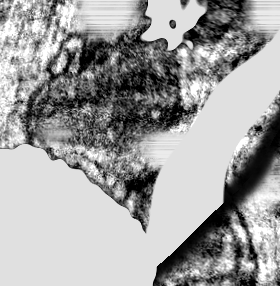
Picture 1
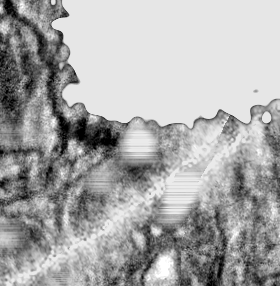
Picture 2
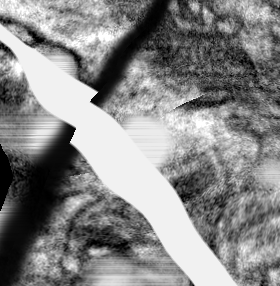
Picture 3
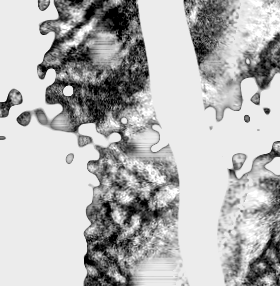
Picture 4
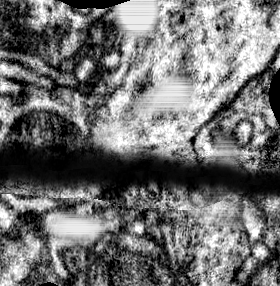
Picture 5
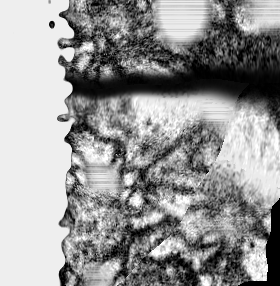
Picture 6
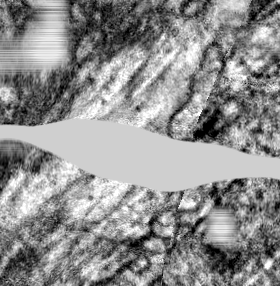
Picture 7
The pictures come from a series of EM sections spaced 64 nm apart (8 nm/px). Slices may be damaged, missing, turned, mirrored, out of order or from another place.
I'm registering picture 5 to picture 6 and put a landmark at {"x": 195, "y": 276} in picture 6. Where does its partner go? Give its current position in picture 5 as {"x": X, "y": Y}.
{"x": 84, "y": 246}

